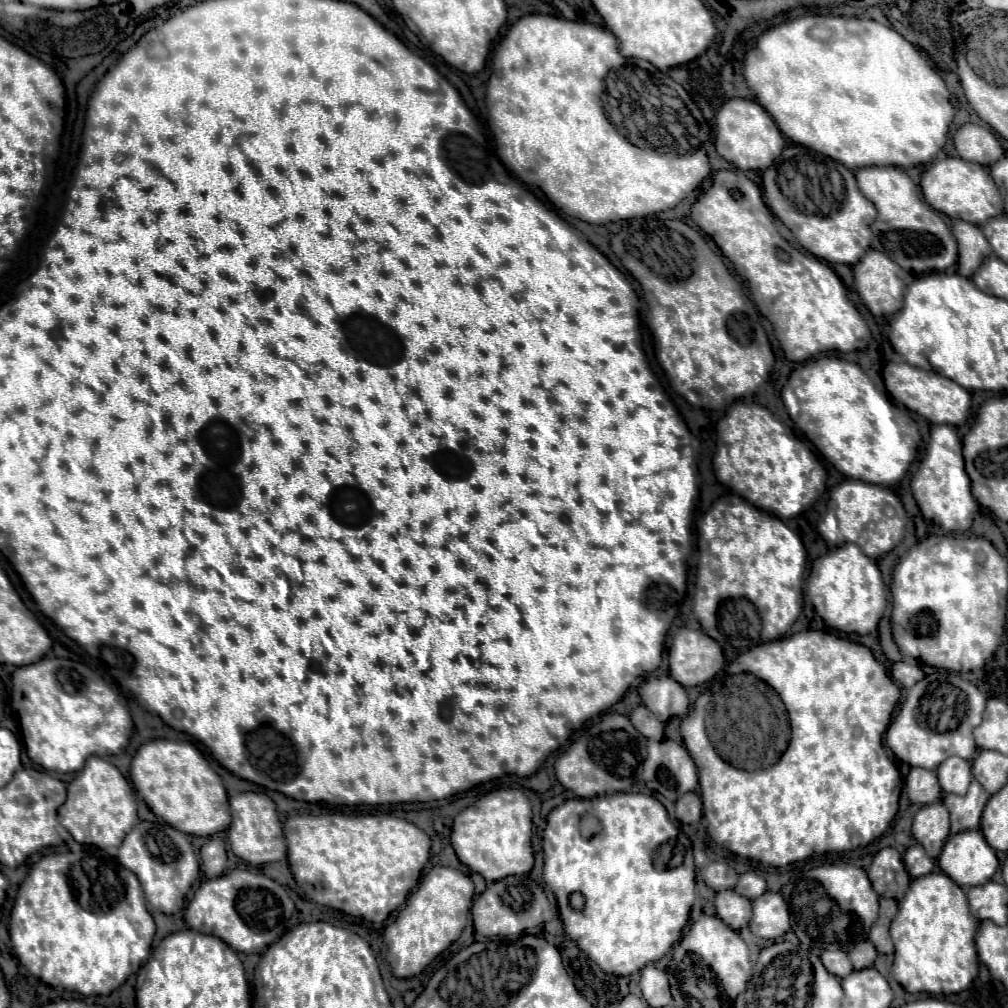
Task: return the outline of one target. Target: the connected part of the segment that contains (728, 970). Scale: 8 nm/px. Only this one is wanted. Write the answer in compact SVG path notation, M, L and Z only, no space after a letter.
M699 917L689 933L681 939L679 943L679 951L685 953L695 953L703 959L705 965L709 965L713 969L713 973L717 975L719 983L723 985L723 989L727 991L727 995L731 999L735 999L739 993L745 991L747 981L751 977L751 959L749 959L749 949L745 945L745 941L739 937L737 931L733 931L729 925L725 925L719 917Z

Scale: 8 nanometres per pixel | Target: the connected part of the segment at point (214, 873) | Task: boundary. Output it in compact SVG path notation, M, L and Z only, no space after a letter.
M211 837L201 847L201 861L203 861L207 877L221 877L227 869L227 851L225 851L223 839Z

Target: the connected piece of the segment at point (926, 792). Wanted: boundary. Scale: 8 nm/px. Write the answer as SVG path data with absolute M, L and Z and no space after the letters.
M913 767L905 779L905 793L911 803L919 805L931 805L935 801L941 801L941 789L935 771Z

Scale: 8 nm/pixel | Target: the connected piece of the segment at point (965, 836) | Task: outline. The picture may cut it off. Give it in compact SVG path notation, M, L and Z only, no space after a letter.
M977 829L951 835L937 861L959 887L983 885L999 867L995 851Z

